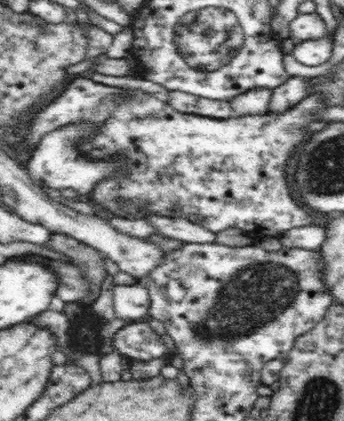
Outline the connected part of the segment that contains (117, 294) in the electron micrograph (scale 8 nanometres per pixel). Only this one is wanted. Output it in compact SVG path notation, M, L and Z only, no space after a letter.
M136 283L134 285L115 285L113 289L113 306L115 317L126 323L138 321L149 316L151 304L149 289Z

